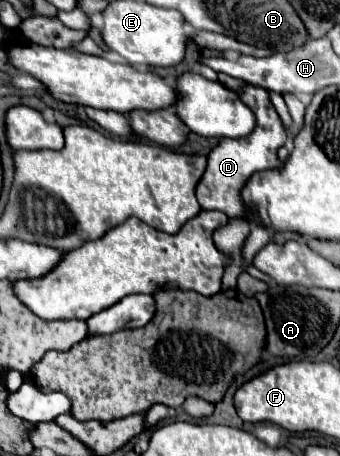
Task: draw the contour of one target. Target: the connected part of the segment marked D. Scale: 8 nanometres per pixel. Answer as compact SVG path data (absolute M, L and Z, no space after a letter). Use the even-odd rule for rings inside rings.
M246 84L244 90L240 92L240 98L248 102L248 106L254 108L256 114L256 130L248 138L222 138L220 144L208 154L208 164L204 170L204 176L200 178L196 186L196 198L204 210L220 210L228 214L230 218L242 218L244 214L244 204L240 200L240 190L246 184L246 180L258 172L258 170L270 170L280 166L280 160L276 156L276 150L286 142L286 130L282 126L280 116L276 114L268 92L260 86Z

